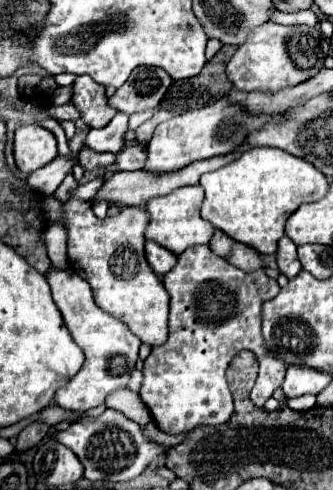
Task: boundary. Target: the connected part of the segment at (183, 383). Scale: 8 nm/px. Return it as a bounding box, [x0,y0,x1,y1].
[139,245,287,435]

